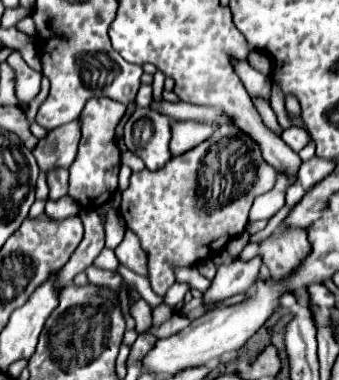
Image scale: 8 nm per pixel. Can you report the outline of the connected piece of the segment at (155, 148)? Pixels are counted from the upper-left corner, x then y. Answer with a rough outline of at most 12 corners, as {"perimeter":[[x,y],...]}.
{"perimeter":[[136,108],[124,126],[124,142],[160,170],[168,150],[170,118]]}

